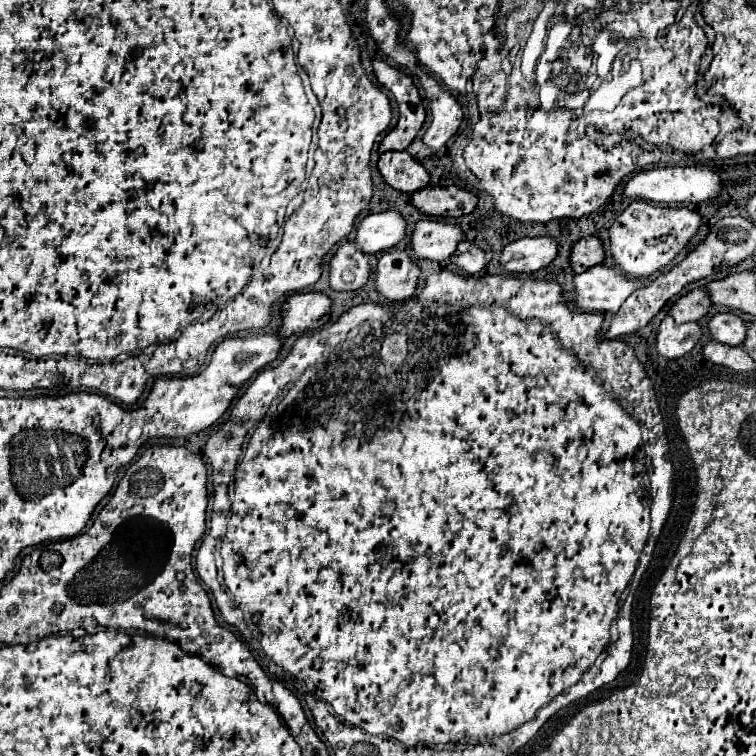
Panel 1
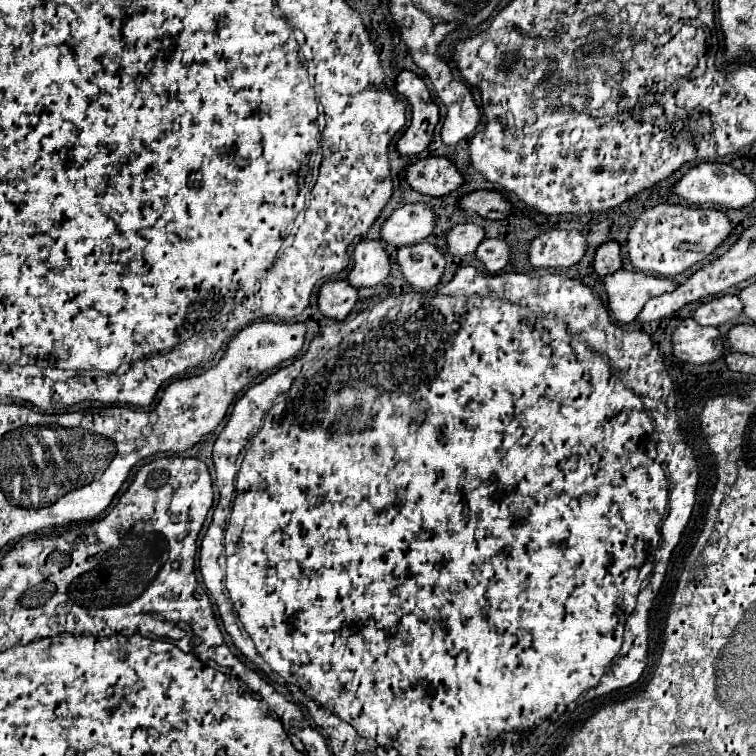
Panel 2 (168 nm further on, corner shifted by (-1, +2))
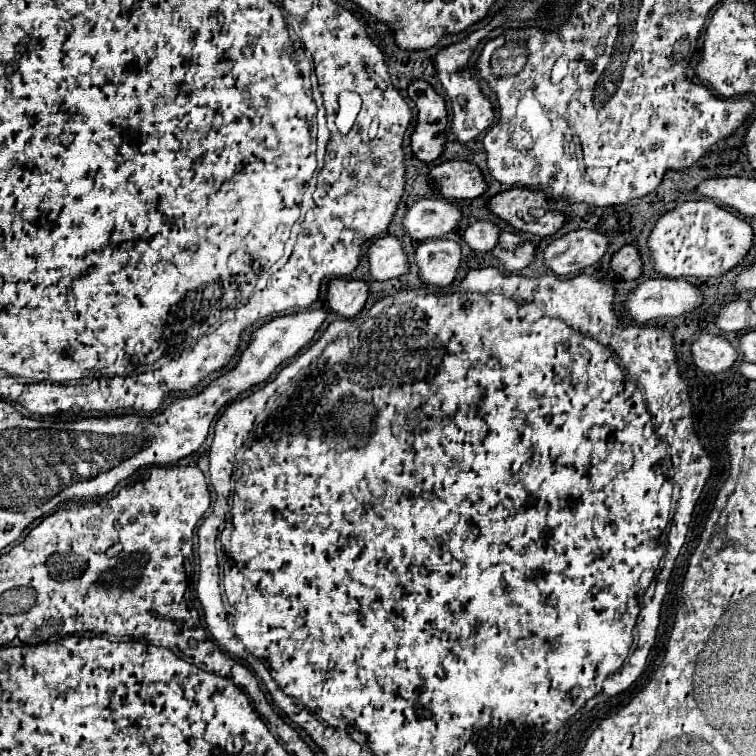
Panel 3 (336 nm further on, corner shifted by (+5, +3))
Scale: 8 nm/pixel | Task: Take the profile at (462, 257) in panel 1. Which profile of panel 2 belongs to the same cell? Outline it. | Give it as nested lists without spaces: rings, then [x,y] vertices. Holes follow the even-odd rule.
[[[486,240],[476,248],[474,256],[488,272],[498,272],[508,264],[510,250],[504,240]]]

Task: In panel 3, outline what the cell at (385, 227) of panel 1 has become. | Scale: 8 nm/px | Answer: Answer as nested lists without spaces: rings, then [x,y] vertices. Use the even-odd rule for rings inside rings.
[[[420,199],[408,209],[404,229],[414,241],[438,239],[450,231],[456,231],[460,219],[462,211],[446,199]]]

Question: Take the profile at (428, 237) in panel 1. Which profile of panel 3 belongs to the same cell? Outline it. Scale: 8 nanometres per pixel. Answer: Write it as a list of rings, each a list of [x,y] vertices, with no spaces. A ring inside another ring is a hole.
[[[476,221],[462,231],[462,237],[470,249],[486,253],[492,251],[494,245],[498,245],[498,233],[500,229],[492,221]]]

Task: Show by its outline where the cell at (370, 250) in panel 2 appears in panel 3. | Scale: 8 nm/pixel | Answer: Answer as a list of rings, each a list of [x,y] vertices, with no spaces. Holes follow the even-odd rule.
[[[390,235],[370,243],[368,261],[370,261],[370,275],[376,281],[402,277],[410,271],[408,255],[406,249],[402,247],[402,241]]]

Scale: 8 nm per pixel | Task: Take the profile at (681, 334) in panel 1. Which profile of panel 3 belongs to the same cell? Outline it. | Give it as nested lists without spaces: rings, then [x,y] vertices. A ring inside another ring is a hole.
[[[700,333],[692,343],[692,359],[700,371],[716,375],[738,361],[738,351],[720,335]]]

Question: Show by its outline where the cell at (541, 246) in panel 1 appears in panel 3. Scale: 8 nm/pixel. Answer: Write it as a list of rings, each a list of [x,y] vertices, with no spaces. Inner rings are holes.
[[[578,229],[564,235],[562,239],[554,239],[546,247],[544,259],[556,275],[564,277],[598,263],[604,257],[608,245],[610,239],[604,233],[594,229]]]

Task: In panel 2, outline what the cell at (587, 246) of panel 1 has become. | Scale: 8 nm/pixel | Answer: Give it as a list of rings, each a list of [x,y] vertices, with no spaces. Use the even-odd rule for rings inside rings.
[[[604,242],[602,246],[596,248],[594,260],[592,260],[592,268],[598,276],[606,276],[616,272],[622,266],[622,258],[620,258],[620,246],[618,242]]]

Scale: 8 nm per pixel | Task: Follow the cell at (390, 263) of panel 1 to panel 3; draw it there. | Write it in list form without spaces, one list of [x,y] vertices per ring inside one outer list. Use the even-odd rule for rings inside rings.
[[[452,239],[422,241],[416,249],[420,277],[426,283],[446,287],[456,279],[462,261],[462,247]]]

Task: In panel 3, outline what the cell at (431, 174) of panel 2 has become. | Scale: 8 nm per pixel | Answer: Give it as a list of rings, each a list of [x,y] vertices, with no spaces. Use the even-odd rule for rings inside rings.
[[[446,161],[434,167],[430,181],[446,199],[476,199],[488,189],[482,171],[468,161]]]

